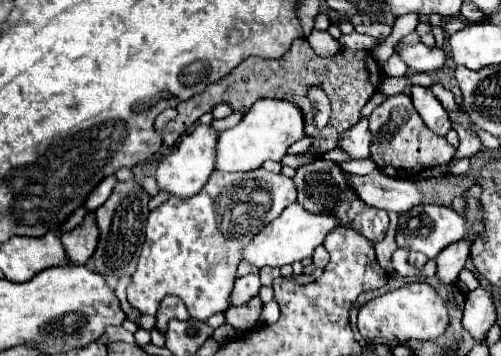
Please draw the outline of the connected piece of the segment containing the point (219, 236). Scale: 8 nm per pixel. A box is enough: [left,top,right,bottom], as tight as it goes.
[127,168,295,320]

